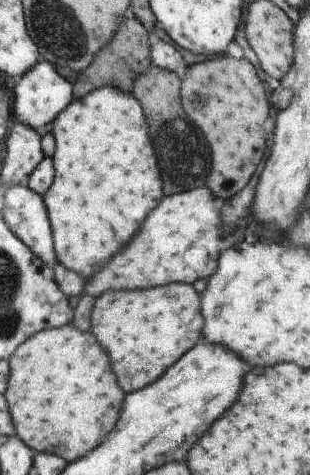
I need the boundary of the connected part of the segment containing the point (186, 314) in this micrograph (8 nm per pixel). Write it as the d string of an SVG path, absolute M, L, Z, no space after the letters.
M172 282L164 287L154 289L106 290L95 298L91 313L92 332L96 339L102 339L102 347L110 351L110 359L114 359L114 367L118 367L118 379L122 379L122 387L126 391L141 390L160 378L160 375L172 367L188 349L193 349L200 339L204 319L200 315L200 295L190 284Z

